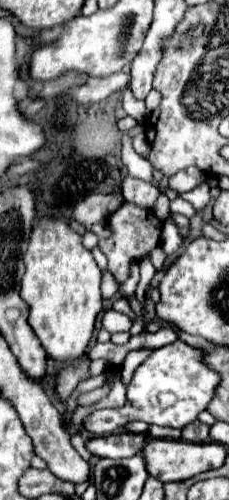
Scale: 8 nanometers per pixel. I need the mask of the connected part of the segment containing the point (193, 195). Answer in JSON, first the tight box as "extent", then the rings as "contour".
{"extent":[181,181,211,211],"contour":[[[203,181],[199,187],[195,187],[193,191],[183,193],[181,197],[183,197],[185,201],[189,201],[189,203],[195,207],[195,211],[201,211],[201,209],[205,209],[205,205],[211,201],[211,187],[209,187],[207,181]]]}

